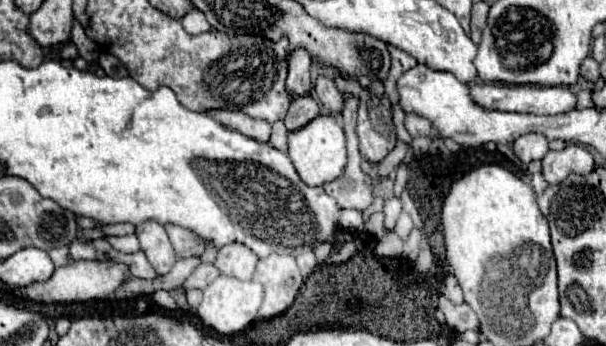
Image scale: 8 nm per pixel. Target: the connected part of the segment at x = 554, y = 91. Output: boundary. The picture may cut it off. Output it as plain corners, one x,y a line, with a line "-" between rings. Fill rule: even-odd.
473,85
471,95
481,107
533,115
561,115
577,105
577,95
569,87

